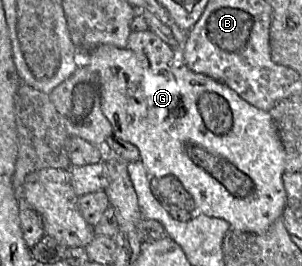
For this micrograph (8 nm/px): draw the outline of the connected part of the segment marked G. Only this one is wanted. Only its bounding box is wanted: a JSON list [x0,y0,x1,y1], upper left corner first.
[82,44,286,233]

